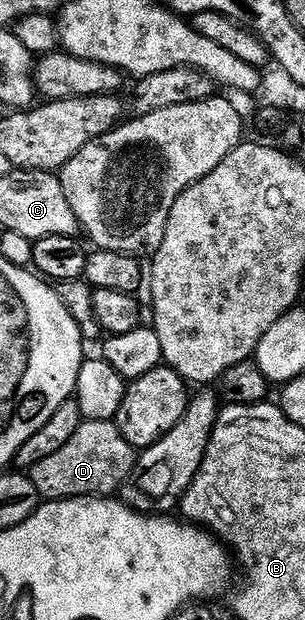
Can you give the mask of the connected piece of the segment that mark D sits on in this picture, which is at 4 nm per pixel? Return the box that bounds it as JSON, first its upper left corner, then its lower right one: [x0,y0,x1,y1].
[29,420,137,501]

